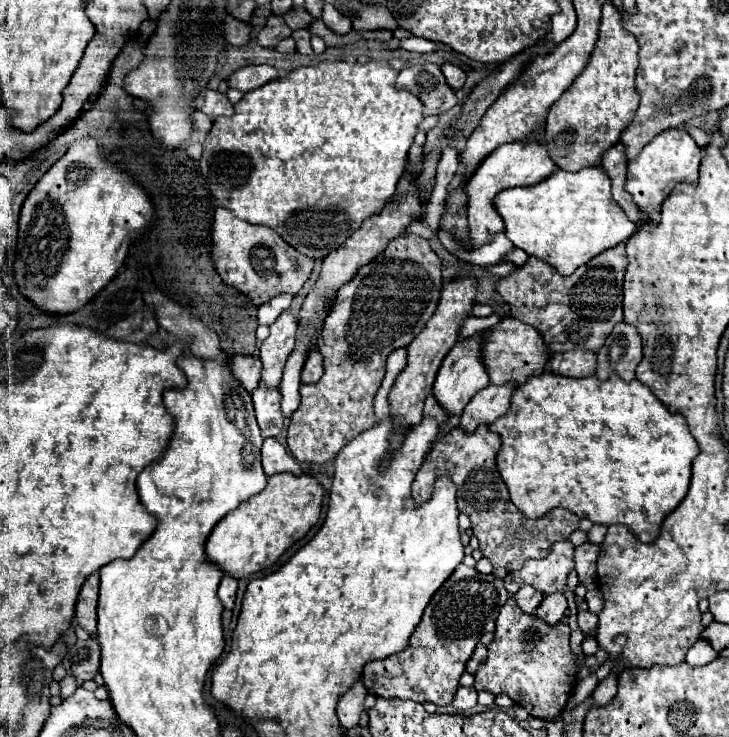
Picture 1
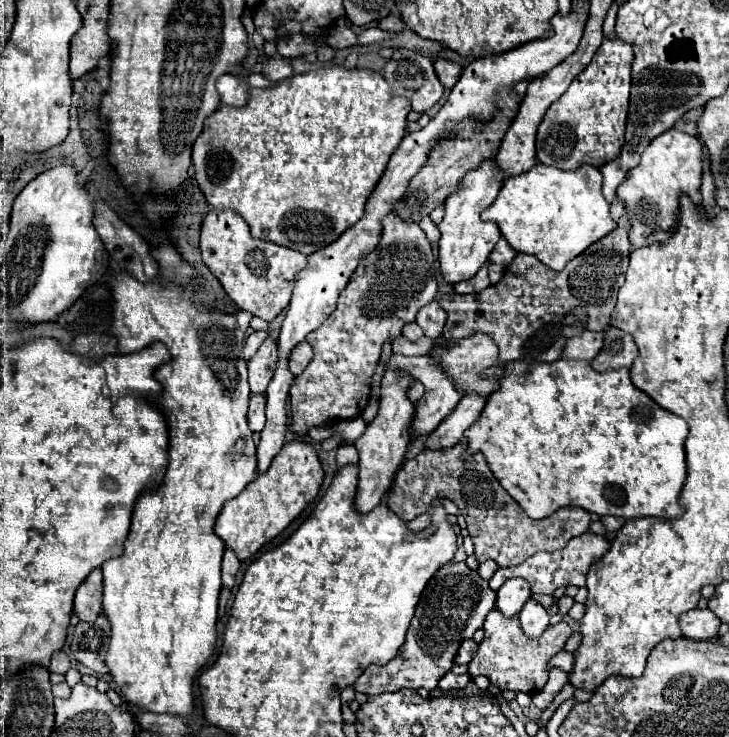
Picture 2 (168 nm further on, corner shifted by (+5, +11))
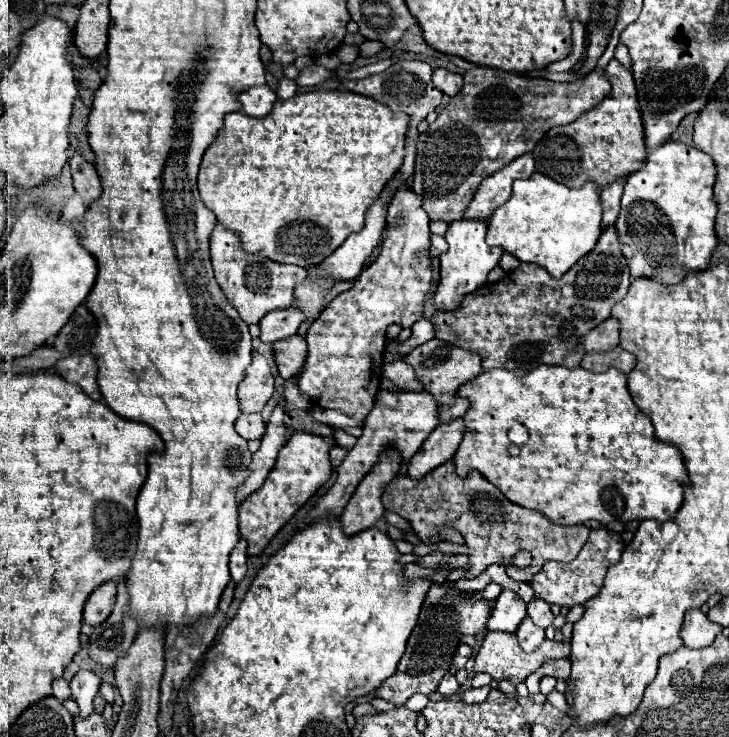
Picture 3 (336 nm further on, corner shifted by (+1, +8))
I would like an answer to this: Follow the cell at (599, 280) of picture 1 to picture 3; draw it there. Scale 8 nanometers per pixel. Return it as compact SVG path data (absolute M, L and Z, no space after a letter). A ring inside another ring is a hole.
M607 226L595 244L595 248L583 256L563 278L553 278L543 266L521 262L513 272L505 274L503 280L495 284L485 284L477 292L471 292L463 298L459 308L441 310L431 316L435 324L435 338L461 344L461 348L475 350L483 356L483 368L525 368L535 370L541 364L547 366L565 366L575 368L583 358L583 336L599 326L611 314L611 308L623 300L629 288L629 266L627 258L621 252L621 240L615 226Z

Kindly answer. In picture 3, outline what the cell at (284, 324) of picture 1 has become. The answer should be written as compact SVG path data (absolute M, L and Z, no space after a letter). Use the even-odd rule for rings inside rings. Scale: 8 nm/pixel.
M253 354L253 362L247 368L247 378L239 384L239 404L243 412L261 412L267 400L273 396L275 380L269 362L261 354Z

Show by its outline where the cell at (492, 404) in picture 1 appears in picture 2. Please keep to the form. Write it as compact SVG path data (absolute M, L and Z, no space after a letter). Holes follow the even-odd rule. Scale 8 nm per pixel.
M479 395L463 397L457 403L457 407L439 423L439 427L429 433L425 441L425 449L445 449L445 447L457 445L463 437L463 431L471 423L475 423L477 417L481 415L485 401L487 397L479 397Z

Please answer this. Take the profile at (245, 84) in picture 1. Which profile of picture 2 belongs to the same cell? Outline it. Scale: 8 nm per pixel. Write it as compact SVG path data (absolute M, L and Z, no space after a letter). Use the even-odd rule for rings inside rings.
M275 57L275 59L267 59L265 61L265 73L263 73L267 79L271 81L281 81L281 79L287 79L293 75L293 67L291 67L291 61L289 59L281 59L281 57Z

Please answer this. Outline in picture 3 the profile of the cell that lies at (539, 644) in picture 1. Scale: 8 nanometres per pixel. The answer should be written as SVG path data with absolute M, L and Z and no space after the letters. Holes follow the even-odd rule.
M487 632L487 636L483 638L483 644L475 656L475 672L487 672L493 676L493 680L501 682L501 680L509 680L511 684L521 684L525 682L525 678L535 672L537 668L541 668L549 658L567 658L571 652L569 642L565 640L545 640L541 644L539 650L527 654L521 650L517 636L511 632Z

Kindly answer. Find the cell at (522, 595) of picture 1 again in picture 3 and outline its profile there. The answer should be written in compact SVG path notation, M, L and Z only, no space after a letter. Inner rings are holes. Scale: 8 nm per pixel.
M503 590L495 602L491 620L487 622L487 630L515 632L525 616L527 616L527 604L513 590Z

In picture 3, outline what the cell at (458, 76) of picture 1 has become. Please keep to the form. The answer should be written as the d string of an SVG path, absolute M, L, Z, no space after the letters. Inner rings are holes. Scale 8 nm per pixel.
M437 68L433 72L433 84L447 96L455 96L459 92L459 88L463 86L463 76L461 74L455 74L455 72L449 72L449 70L443 70L443 68Z

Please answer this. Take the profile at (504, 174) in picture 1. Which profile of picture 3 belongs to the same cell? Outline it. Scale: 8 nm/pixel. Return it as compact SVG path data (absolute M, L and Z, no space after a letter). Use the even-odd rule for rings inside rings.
M461 218L449 224L445 240L449 242L449 250L441 254L441 282L435 292L435 308L437 310L451 310L459 306L459 300L467 292L475 292L487 280L491 268L495 268L503 256L503 248L493 248L485 242L487 222L479 218Z

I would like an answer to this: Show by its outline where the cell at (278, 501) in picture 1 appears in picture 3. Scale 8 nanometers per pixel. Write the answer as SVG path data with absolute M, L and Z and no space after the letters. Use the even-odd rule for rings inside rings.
M295 432L289 444L279 452L275 468L267 476L265 484L247 496L239 506L239 534L247 540L247 556L259 556L271 538L293 518L293 514L329 480L331 462L329 448L335 442L307 432Z

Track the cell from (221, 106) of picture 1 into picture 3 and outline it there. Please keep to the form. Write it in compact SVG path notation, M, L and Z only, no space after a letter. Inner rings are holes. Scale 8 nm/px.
M263 84L263 86L253 86L249 90L239 92L237 100L241 102L245 114L249 114L253 118L261 118L261 116L271 112L277 96L267 84Z

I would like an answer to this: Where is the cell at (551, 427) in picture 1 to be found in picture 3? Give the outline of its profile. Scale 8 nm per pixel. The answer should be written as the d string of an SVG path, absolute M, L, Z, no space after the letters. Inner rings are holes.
M539 366L531 372L524 369L505 370L494 368L481 372L479 376L475 376L475 380L469 380L467 384L463 384L463 388L459 388L461 396L467 396L471 400L471 408L465 412L465 434L463 440L457 448L455 458L455 470L459 476L467 476L471 470L479 470L487 480L491 480L491 484L495 484L505 498L509 498L511 502L537 510L543 516L547 516L547 520L551 520L553 524L583 524L587 520L597 520L603 526L611 524L611 522L631 522L631 520L657 520L657 522L665 522L671 520L679 508L683 506L685 500L685 488L689 486L687 482L687 470L683 464L683 456L679 452L679 448L675 444L667 444L655 438L653 432L653 424L651 420L647 420L647 416L635 406L629 390L627 390L627 376L623 372L619 372L617 368L609 368L603 374L595 374L589 372L585 368L563 368L563 366ZM519 422L527 428L529 432L529 442L522 446L517 446L509 442L509 428Z

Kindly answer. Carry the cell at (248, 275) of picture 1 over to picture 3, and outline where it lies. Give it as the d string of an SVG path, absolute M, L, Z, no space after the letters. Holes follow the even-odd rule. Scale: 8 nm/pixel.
M217 224L211 232L209 256L219 286L247 324L259 324L259 320L269 312L289 308L293 302L295 284L303 282L307 276L307 268L303 266L279 264L269 258L261 258L259 254L245 252L243 244L239 242L239 234L231 232L229 228L223 228L221 224Z

